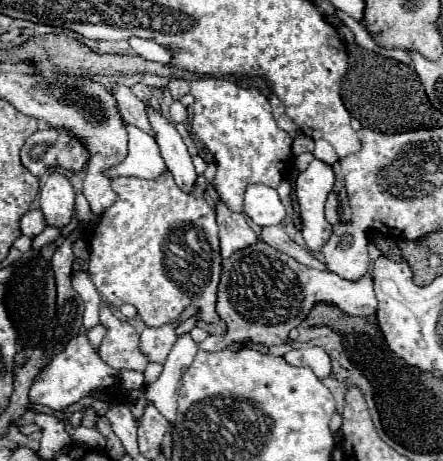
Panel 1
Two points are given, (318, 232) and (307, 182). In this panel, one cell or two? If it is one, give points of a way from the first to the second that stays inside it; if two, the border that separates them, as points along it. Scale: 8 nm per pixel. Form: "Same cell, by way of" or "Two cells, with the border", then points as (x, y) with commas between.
Same cell, by way of (315, 207)

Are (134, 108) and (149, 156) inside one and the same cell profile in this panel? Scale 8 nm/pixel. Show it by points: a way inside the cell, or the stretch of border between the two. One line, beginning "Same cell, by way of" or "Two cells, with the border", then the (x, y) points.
Two cells, with the border (125, 122), (130, 123), (130, 125), (135, 125), (136, 127), (139, 127), (140, 129), (146, 131), (146, 133), (153, 135)

